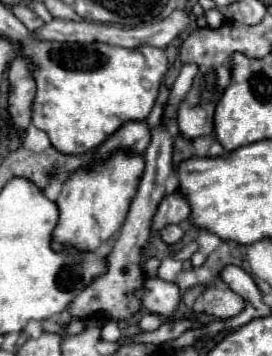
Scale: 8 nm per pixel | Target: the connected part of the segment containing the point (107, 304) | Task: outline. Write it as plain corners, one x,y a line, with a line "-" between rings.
160,124
158,128
152,130
152,142
144,152
144,162
146,162
146,170
144,176
140,180
140,188
138,194
132,200
130,212
126,216
126,222
120,230
120,236
112,248
112,252
108,254
108,272
106,276
100,276
98,280
94,280
94,284
90,284
88,288
84,288
80,292
80,296
74,298
74,302
70,304
70,314
76,318
90,318
98,312
108,312
116,322
120,320
128,320
132,318
138,310
140,310
140,300
136,296
136,290
142,288
144,284
144,274
142,274
142,260
144,260
144,244
150,238
150,230
152,228
152,218
156,214
158,204
164,198
164,182
166,178
172,174
172,144
174,138
168,132
166,124

